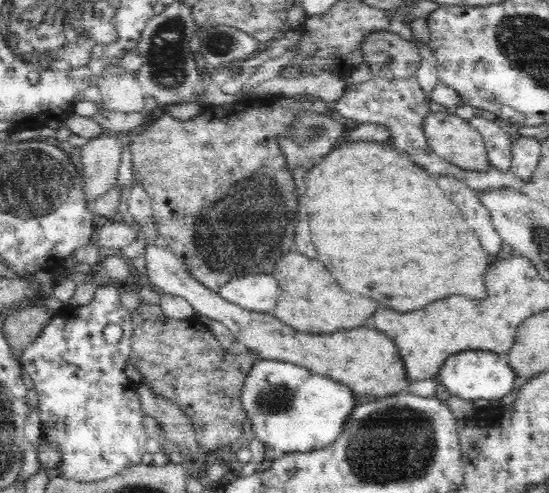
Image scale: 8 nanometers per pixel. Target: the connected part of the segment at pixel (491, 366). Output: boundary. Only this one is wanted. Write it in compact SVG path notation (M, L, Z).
M487 350L461 351L449 356L439 369L439 378L451 396L465 400L499 399L511 392L517 378L504 355Z

